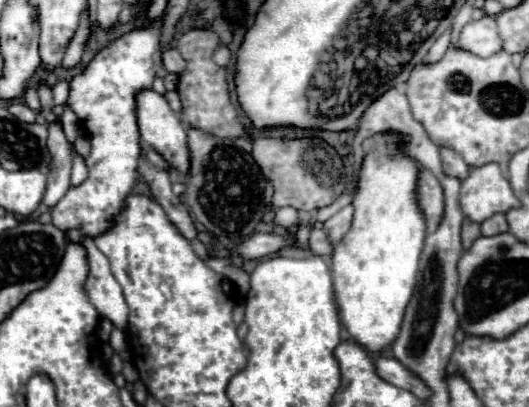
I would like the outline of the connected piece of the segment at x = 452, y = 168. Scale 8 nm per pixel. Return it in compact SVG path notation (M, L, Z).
M440 148L442 154L442 170L446 176L454 176L458 180L464 180L470 172L470 166L464 164L464 160L460 156L456 156L456 152L452 152L450 148Z

